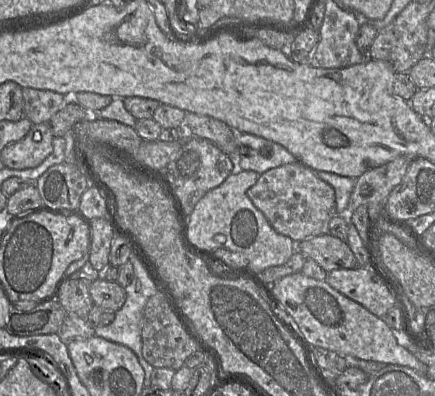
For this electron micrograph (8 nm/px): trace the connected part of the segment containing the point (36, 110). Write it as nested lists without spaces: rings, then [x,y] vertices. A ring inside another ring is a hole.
[[[23,88],[22,94],[24,115],[33,124],[49,123],[69,99],[60,93],[33,88]]]

